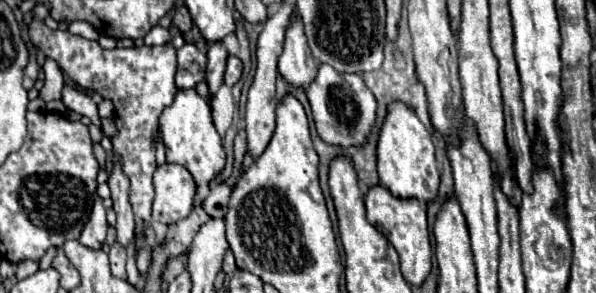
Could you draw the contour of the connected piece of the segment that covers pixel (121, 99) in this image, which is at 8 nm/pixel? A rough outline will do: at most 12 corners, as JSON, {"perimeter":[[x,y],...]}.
{"perimeter":[[52,31],[28,39],[76,85],[114,103],[114,151],[136,231],[150,223],[158,119],[176,49],[102,49]]}

